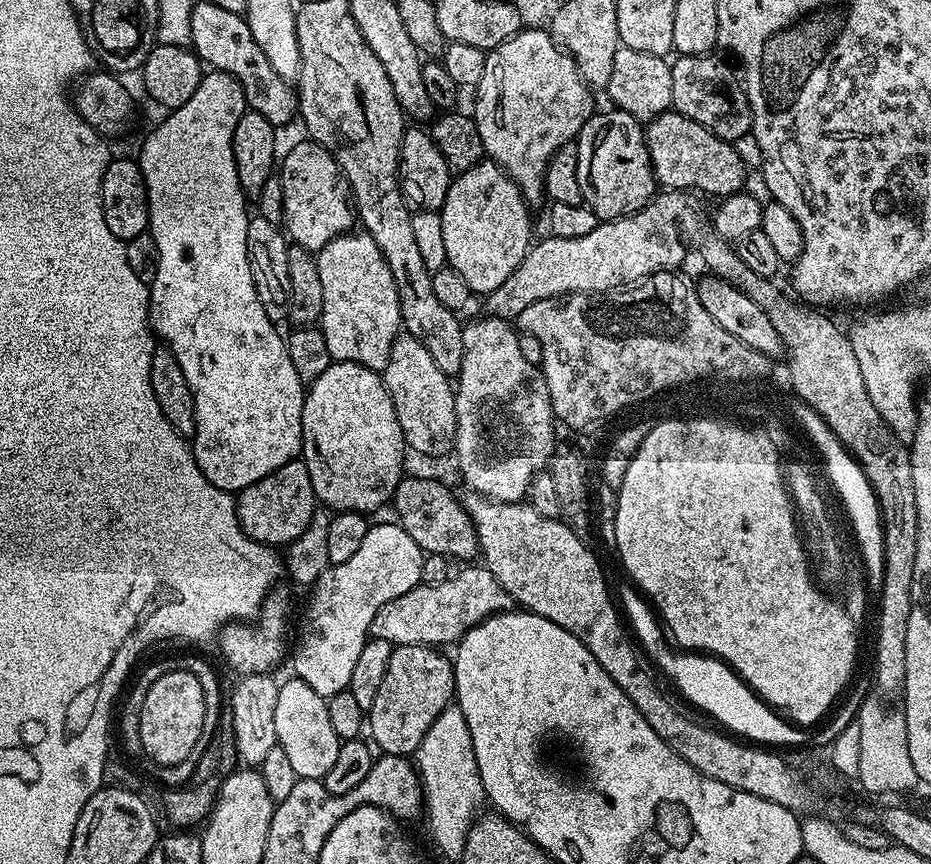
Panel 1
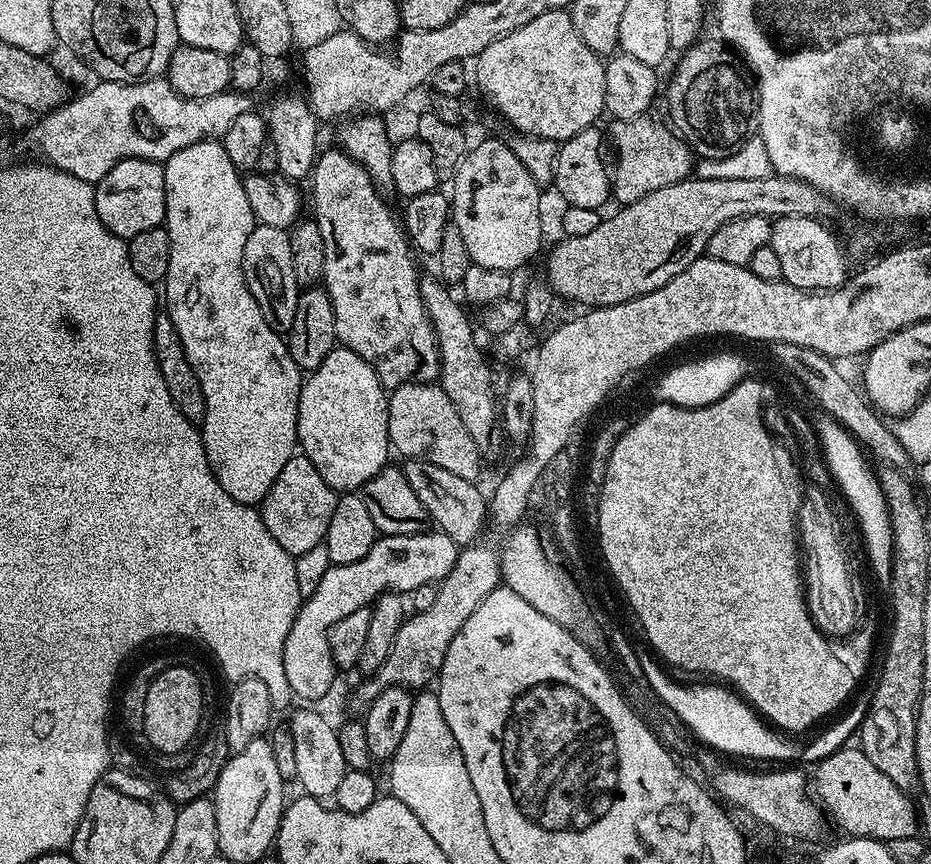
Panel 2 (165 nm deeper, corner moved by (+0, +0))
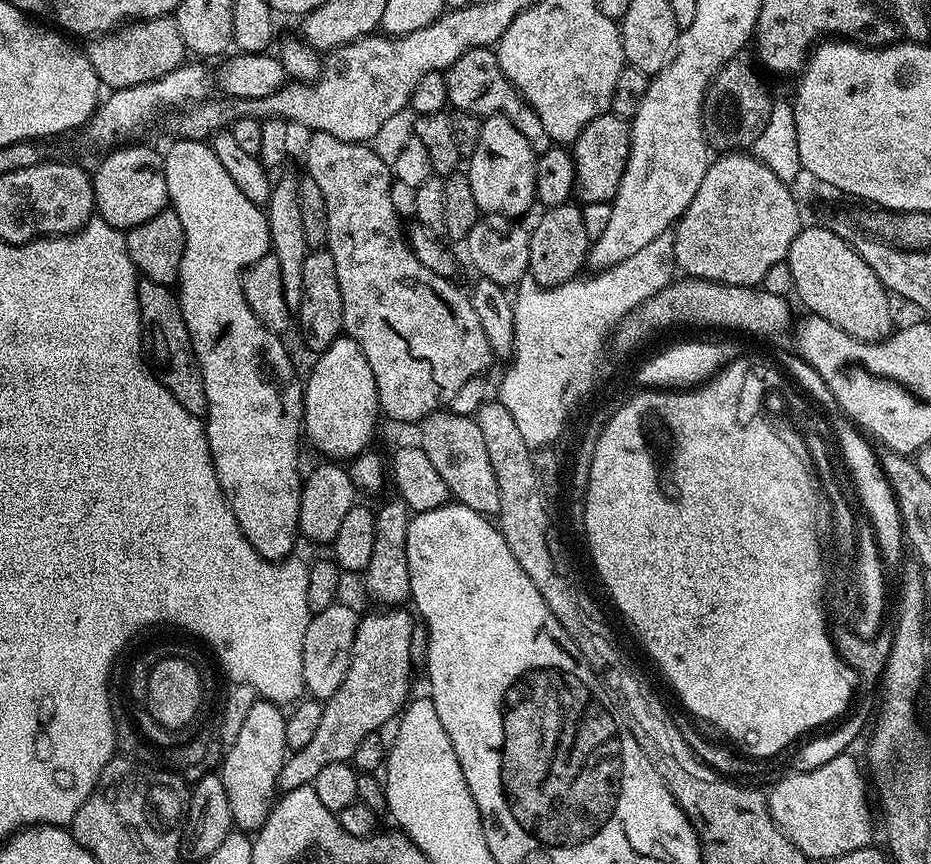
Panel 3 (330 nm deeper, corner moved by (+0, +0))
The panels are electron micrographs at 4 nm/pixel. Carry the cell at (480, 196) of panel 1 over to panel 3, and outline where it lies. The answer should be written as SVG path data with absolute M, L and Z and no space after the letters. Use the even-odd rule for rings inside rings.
M504 116L483 117L480 133L478 134L478 146L474 154L467 157L466 175L470 182L470 191L474 193L474 202L480 207L481 213L488 218L520 218L531 204L537 203L536 198L536 157L538 153L522 138L518 126L510 122Z

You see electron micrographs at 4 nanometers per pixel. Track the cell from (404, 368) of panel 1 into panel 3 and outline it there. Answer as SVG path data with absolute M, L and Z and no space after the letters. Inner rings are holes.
M441 410L419 421L419 428L418 447L426 454L426 458L430 458L434 470L438 470L438 474L442 474L442 482L446 482L451 499L462 506L470 506L470 510L480 512L484 516L495 517L500 510L498 482L494 478L494 466L490 466L490 454L486 451L482 430L478 430L475 419L470 416L459 416L451 410Z

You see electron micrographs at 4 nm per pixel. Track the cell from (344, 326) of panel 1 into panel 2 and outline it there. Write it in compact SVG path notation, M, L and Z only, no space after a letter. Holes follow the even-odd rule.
M335 150L336 152L321 151L317 155L316 162L312 166L310 173L310 181L312 180L312 212L318 230L322 234L322 242L326 250L326 262L324 263L324 274L322 277L322 287L328 292L328 297L332 303L334 310L334 326L336 327L336 339L343 347L354 350L354 354L358 354L358 358L362 358L371 368L376 371L380 384L385 390L398 388L403 384L419 382L422 384L431 384L439 381L440 378L440 351L438 350L438 342L436 335L432 329L432 323L428 317L426 306L422 302L422 294L420 293L420 277L421 273L416 272L416 260L414 249L408 243L408 235L404 233L403 223L399 219L392 217L392 212L383 204L381 193L373 184L370 174L366 174L366 170L358 162L354 162L354 158L350 158L343 150Z

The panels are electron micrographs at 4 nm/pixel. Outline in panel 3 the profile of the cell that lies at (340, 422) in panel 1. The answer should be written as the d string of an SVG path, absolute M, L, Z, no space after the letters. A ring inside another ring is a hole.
M342 334L329 348L315 357L316 365L312 368L304 384L304 423L303 435L321 452L321 457L331 458L336 462L348 462L358 453L365 451L376 432L376 416L381 415L380 399L374 382L374 370L366 362L366 354L347 336Z

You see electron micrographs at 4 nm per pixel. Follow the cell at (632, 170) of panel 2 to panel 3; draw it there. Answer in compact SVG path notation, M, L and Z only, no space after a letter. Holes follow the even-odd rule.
M605 114L603 116L599 116L598 118L594 118L590 121L587 126L582 130L582 134L578 134L578 138L571 145L570 151L572 154L572 161L574 162L574 166L576 167L576 174L574 177L574 192L578 197L581 196L581 201L584 204L589 204L590 202L610 202L612 199L616 197L616 191L618 190L618 186L620 185L620 179L622 178L622 174L626 170L626 162L628 161L628 150L630 147L630 124L629 121L624 120L620 116L614 116L611 114Z

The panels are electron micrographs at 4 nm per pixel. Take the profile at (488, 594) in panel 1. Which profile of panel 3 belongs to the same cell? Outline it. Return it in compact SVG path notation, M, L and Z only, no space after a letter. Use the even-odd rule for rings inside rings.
M335 602L309 619L306 638L302 638L302 678L311 699L321 702L328 700L334 690L342 686L342 678L346 678L348 669L348 658L354 646L354 634L359 624L358 612L342 602Z

